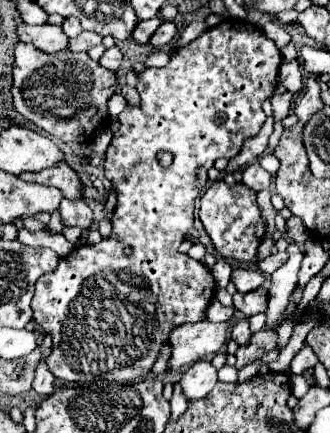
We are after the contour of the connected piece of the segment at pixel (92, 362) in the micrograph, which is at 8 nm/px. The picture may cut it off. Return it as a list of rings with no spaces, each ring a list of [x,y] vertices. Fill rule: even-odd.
[[[223,20],[217,26],[205,30],[197,40],[193,40],[191,44],[179,48],[167,66],[163,68],[145,68],[143,72],[137,74],[137,92],[139,92],[139,106],[127,106],[119,116],[119,130],[113,134],[113,140],[105,152],[105,160],[103,160],[103,168],[105,168],[105,178],[113,184],[113,190],[117,194],[117,206],[113,210],[113,234],[107,240],[101,240],[95,246],[79,246],[73,248],[65,258],[59,260],[59,266],[55,272],[45,274],[37,280],[35,284],[35,296],[31,302],[31,310],[33,310],[33,320],[53,338],[53,350],[51,354],[45,358],[45,364],[49,368],[51,374],[55,374],[57,380],[63,382],[91,382],[91,380],[107,380],[107,382],[119,382],[119,384],[129,384],[129,382],[139,382],[143,380],[149,372],[153,362],[157,360],[157,354],[161,350],[163,344],[167,344],[167,338],[171,334],[171,330],[175,326],[181,326],[185,322],[199,322],[205,318],[207,306],[215,294],[215,282],[213,276],[209,272],[209,268],[193,258],[189,258],[187,254],[179,252],[181,242],[185,240],[187,232],[193,226],[193,212],[195,212],[195,198],[199,196],[201,188],[207,184],[207,170],[215,164],[215,160],[219,158],[233,158],[239,154],[243,142],[251,136],[257,136],[263,122],[265,122],[265,112],[261,110],[261,104],[265,98],[269,98],[277,86],[277,72],[279,72],[279,64],[281,64],[281,52],[275,46],[273,40],[269,40],[261,28],[257,28],[255,24],[249,24],[245,20]],[[159,150],[167,150],[173,154],[173,164],[169,168],[159,166],[155,154]],[[123,248],[133,248],[133,254],[125,256]]]

